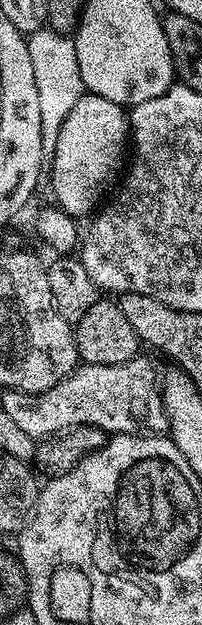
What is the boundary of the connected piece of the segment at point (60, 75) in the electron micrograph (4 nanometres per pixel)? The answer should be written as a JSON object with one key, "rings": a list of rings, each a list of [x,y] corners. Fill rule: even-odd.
{"rings":[[[50,29],[30,32],[26,36],[29,61],[33,61],[33,81],[37,85],[37,102],[41,108],[41,170],[37,175],[38,188],[48,188],[52,181],[52,163],[57,149],[61,125],[65,117],[83,96],[81,69],[77,69],[77,49],[71,35],[62,35]]]}

